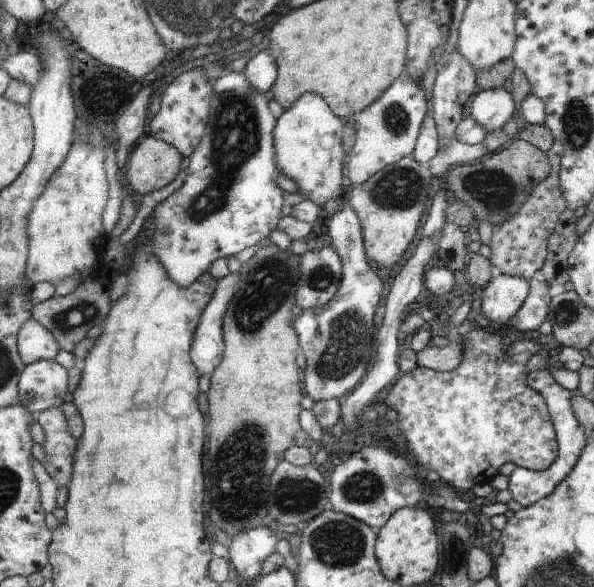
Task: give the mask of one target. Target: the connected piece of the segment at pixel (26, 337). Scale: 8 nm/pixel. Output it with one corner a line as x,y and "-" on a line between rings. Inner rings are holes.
34,318
19,334
19,346
27,367
42,360
55,361
61,349
54,333

